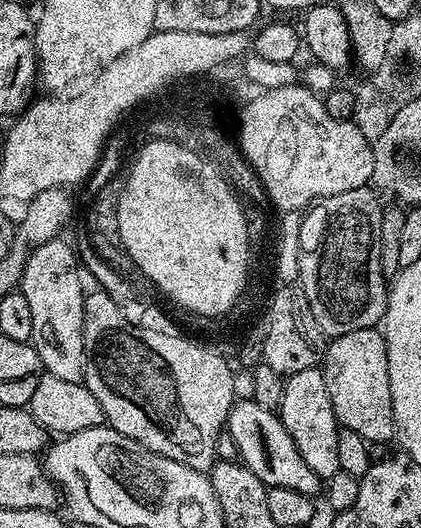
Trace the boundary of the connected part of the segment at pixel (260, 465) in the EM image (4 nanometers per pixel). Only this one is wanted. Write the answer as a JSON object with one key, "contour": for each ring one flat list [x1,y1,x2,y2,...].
{"contour":[[242,399,232,404,228,414,226,430,230,437,234,437,236,454,239,462,258,477,265,487,281,487,294,489,297,493,304,493,313,497,319,496,322,491,322,480,306,461,302,461,302,453,298,453,298,445,286,433,286,425,282,425,279,414,270,409,262,409,253,399]]}

